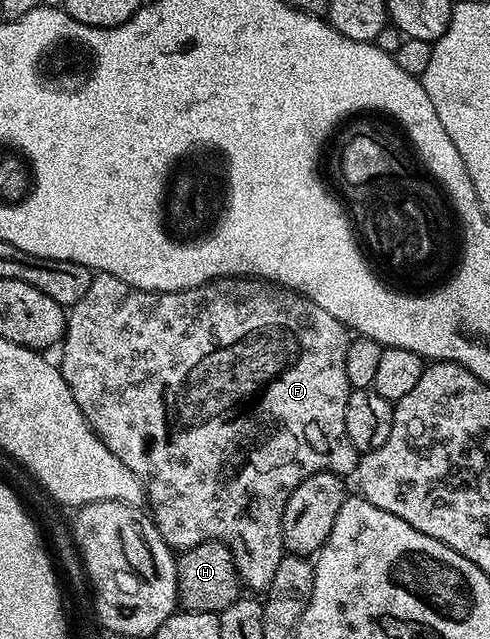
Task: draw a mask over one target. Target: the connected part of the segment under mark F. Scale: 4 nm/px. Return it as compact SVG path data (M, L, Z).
M96 273L92 277L89 288L85 291L85 296L81 296L81 300L77 300L77 304L73 304L69 308L69 313L67 314L67 333L63 335L61 343L63 359L58 359L57 365L59 371L63 373L65 384L69 384L69 392L73 392L73 400L77 400L77 408L86 416L87 422L92 430L106 444L109 452L113 452L113 456L117 456L117 460L121 460L121 464L129 467L139 477L140 481L143 482L145 498L149 506L151 502L149 510L153 515L155 527L159 529L159 534L167 542L167 545L176 551L182 552L202 542L223 542L231 550L235 567L239 573L240 583L246 589L247 586L251 589L248 591L266 592L273 584L273 576L277 576L277 564L281 564L281 560L285 556L283 549L283 513L285 512L285 504L289 500L291 493L306 478L313 476L317 472L328 470L340 476L351 476L355 473L355 467L359 465L361 454L355 449L355 446L350 442L350 438L346 434L346 404L351 396L352 388L349 380L345 376L345 356L347 355L347 349L350 343L351 338L349 337L347 327L343 323L338 322L333 316L329 316L329 312L325 312L325 308L313 304L313 300L303 297L302 294L296 294L294 290L287 290L283 286L276 286L274 282L264 282L261 278L249 278L246 276L217 278L213 282L206 282L204 286L194 286L188 290L174 290L173 292L156 294L133 288L129 284L125 284L125 280L117 280L117 276L113 276L112 274Z

